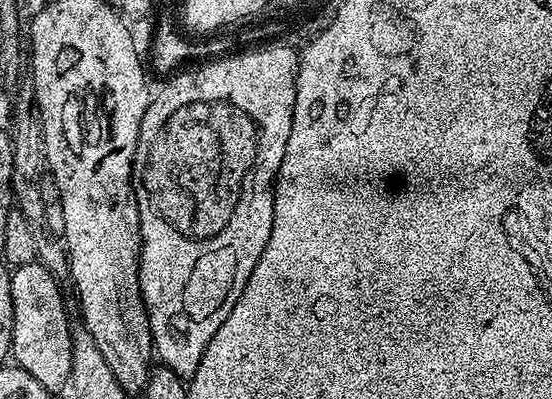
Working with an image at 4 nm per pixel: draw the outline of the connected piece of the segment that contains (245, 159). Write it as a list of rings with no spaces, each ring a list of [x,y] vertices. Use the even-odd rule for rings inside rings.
[[[266,49],[266,53],[250,53],[250,57],[241,57],[238,52],[238,61],[227,61],[224,55],[219,56],[211,65],[202,65],[199,69],[195,67],[187,68],[185,71],[177,74],[182,81],[198,81],[197,95],[182,97],[182,90],[179,88],[171,88],[169,85],[163,84],[161,90],[151,100],[150,106],[146,108],[144,119],[140,123],[140,135],[138,136],[138,146],[136,147],[136,155],[134,156],[134,171],[132,180],[134,183],[134,198],[138,201],[138,214],[140,215],[140,231],[142,232],[142,254],[140,255],[140,263],[138,264],[138,274],[140,275],[140,291],[142,298],[146,304],[146,314],[150,320],[150,334],[154,340],[154,353],[156,354],[163,366],[172,371],[176,371],[176,375],[183,379],[189,379],[194,376],[196,367],[200,367],[200,359],[204,355],[204,351],[208,347],[208,343],[212,343],[212,335],[216,335],[216,331],[220,331],[220,327],[224,323],[224,319],[228,319],[228,314],[232,312],[232,307],[236,307],[236,299],[240,299],[240,291],[244,291],[244,283],[248,283],[248,275],[252,275],[252,267],[256,267],[254,261],[257,260],[258,253],[261,253],[262,245],[266,242],[266,235],[270,228],[270,179],[274,176],[274,169],[277,168],[279,157],[282,157],[283,145],[286,143],[286,137],[290,129],[290,102],[293,101],[293,73],[294,73],[294,57],[286,52],[286,49]],[[218,265],[218,278],[215,281],[206,281],[202,285],[202,293],[194,286],[194,280],[201,275],[205,269],[214,269]]]

